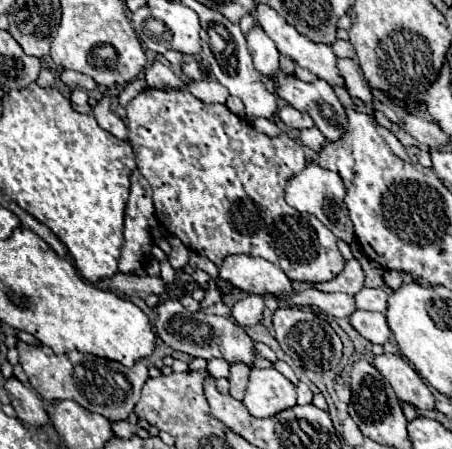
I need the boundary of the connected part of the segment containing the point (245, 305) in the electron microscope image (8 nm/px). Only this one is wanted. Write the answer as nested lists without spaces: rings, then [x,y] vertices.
[[[245,294],[233,306],[233,318],[239,326],[255,326],[263,318],[263,308],[265,308],[265,302],[261,296]]]

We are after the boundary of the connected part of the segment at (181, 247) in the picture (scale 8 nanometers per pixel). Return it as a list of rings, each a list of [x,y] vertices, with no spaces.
[[[176,236],[169,237],[169,244],[172,251],[168,255],[168,261],[175,271],[183,269],[184,266],[188,264],[191,250],[187,248]]]

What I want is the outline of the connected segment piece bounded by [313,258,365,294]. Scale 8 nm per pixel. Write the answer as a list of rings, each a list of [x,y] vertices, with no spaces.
[[[349,260],[343,268],[341,274],[337,274],[333,280],[323,282],[323,284],[313,284],[321,292],[347,292],[347,294],[357,294],[363,288],[365,274],[359,264],[359,260]]]

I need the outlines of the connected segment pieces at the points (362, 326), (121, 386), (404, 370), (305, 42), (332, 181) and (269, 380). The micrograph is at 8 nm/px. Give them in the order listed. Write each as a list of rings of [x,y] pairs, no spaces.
[[[357,310],[351,314],[351,324],[371,344],[383,346],[391,338],[391,328],[387,326],[387,318],[381,312]]]
[[[21,340],[17,342],[17,350],[19,350],[19,364],[25,370],[29,384],[41,394],[41,398],[47,404],[55,400],[75,400],[85,410],[97,412],[111,422],[127,420],[127,416],[133,412],[139,400],[145,380],[149,378],[143,360],[139,360],[133,368],[127,368],[119,362],[81,352],[67,352],[63,356],[57,356],[45,344],[43,346],[25,344]]]
[[[393,354],[375,356],[375,368],[383,374],[383,378],[393,386],[399,400],[413,404],[419,410],[433,410],[435,398],[421,376],[401,358]]]
[[[259,4],[259,6],[257,6],[255,16],[257,16],[259,26],[265,30],[265,34],[275,42],[277,50],[279,50],[283,56],[291,58],[291,60],[303,70],[303,72],[297,74],[301,80],[313,82],[315,78],[321,78],[321,80],[329,82],[331,86],[341,86],[341,88],[345,88],[345,80],[343,80],[343,76],[341,76],[339,70],[337,70],[337,56],[333,54],[333,50],[331,50],[329,46],[311,42],[309,38],[305,38],[303,34],[299,34],[293,26],[289,26],[273,8],[269,8],[269,6],[265,6],[265,4]]]
[[[309,162],[307,168],[299,176],[289,180],[289,184],[285,188],[285,200],[287,200],[289,206],[293,206],[299,212],[307,212],[307,214],[317,216],[337,236],[337,240],[353,244],[355,242],[353,224],[351,224],[349,210],[345,208],[343,198],[345,198],[345,186],[343,186],[341,176],[331,172],[331,170],[325,170],[325,168],[317,166],[313,162]]]
[[[275,368],[251,370],[243,404],[255,418],[269,418],[295,406],[295,386]]]

